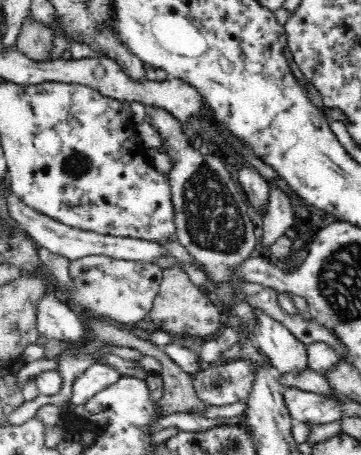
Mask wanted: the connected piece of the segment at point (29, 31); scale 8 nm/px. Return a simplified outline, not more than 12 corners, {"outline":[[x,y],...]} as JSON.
{"outline":[[27,19],[17,49],[33,62],[50,62],[51,28]]}

